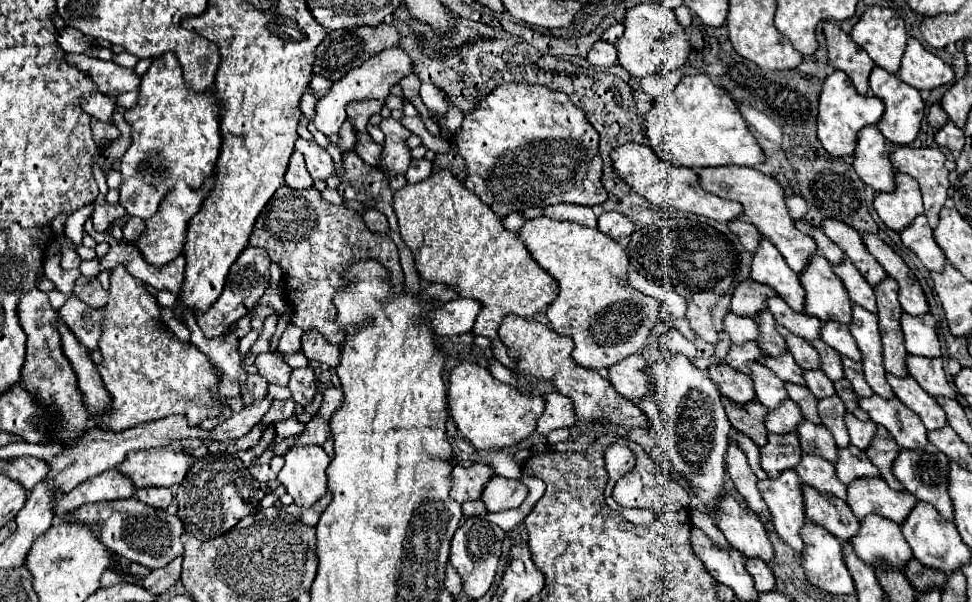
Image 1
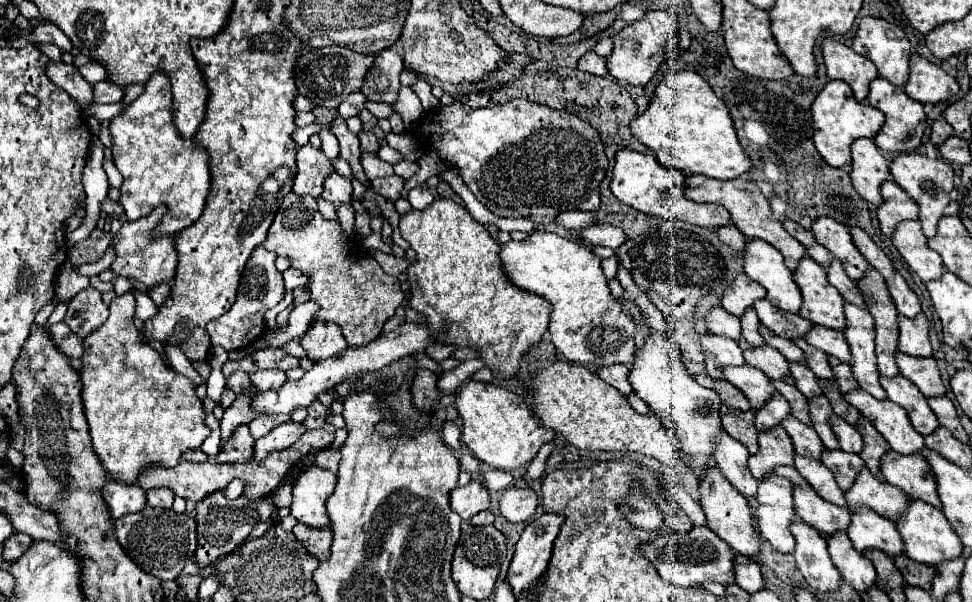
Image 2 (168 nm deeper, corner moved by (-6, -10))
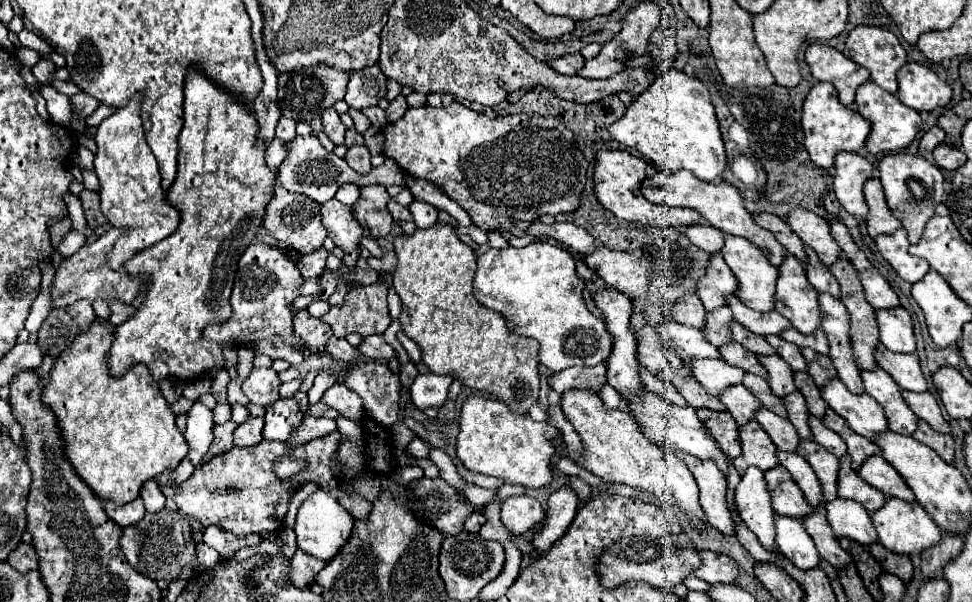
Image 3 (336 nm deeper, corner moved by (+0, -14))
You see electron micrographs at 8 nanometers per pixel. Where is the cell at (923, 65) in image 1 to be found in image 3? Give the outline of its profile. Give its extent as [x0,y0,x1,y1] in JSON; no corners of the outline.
[897,63,951,111]

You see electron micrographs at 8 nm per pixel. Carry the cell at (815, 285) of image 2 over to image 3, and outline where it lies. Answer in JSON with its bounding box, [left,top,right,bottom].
[775,255,821,333]

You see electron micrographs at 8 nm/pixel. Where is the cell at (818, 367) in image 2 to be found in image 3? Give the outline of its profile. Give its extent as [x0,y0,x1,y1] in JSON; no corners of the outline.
[765,335,805,371]

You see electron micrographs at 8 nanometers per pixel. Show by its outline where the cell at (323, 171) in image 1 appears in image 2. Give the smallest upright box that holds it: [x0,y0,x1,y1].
[321,171,353,205]

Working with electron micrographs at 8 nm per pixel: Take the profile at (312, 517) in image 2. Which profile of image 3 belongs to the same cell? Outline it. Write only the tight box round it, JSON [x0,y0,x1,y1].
[295,491,353,563]

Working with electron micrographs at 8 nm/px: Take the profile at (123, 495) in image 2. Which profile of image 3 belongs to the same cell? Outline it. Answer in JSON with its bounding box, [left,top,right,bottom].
[105,497,145,529]

